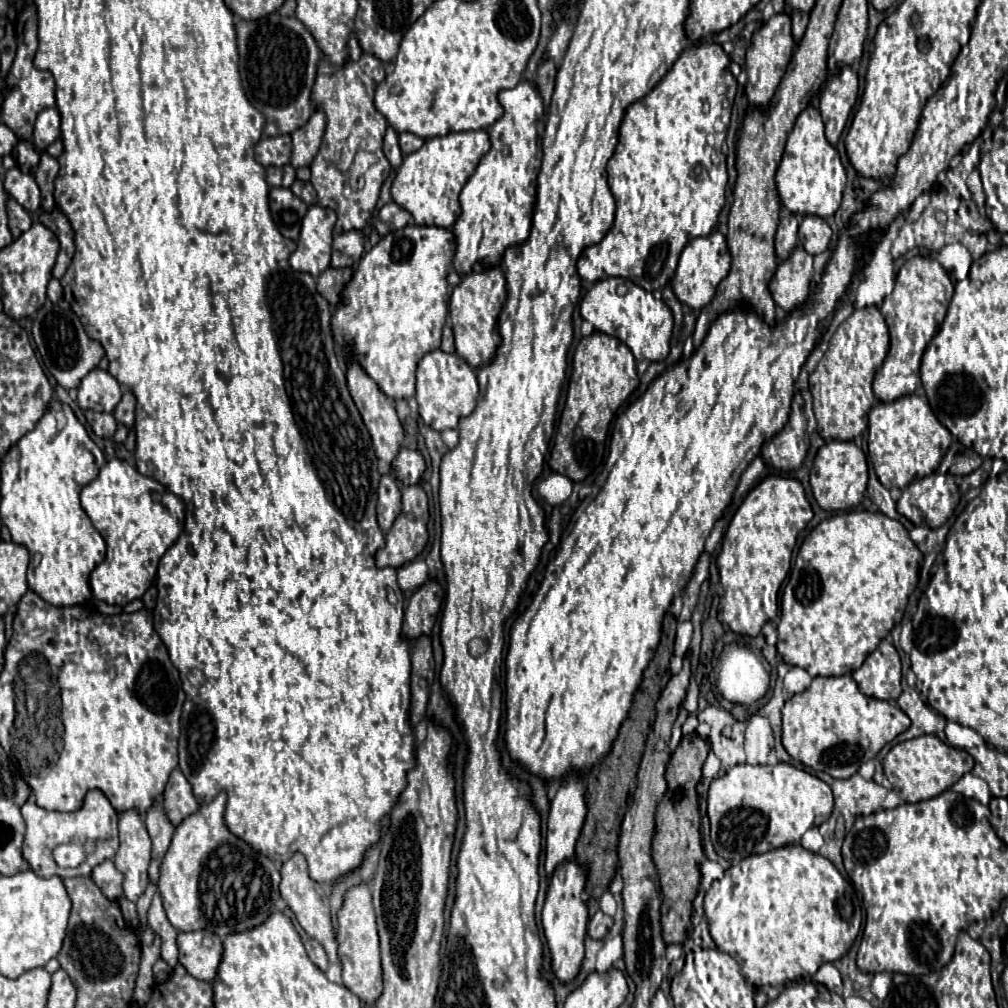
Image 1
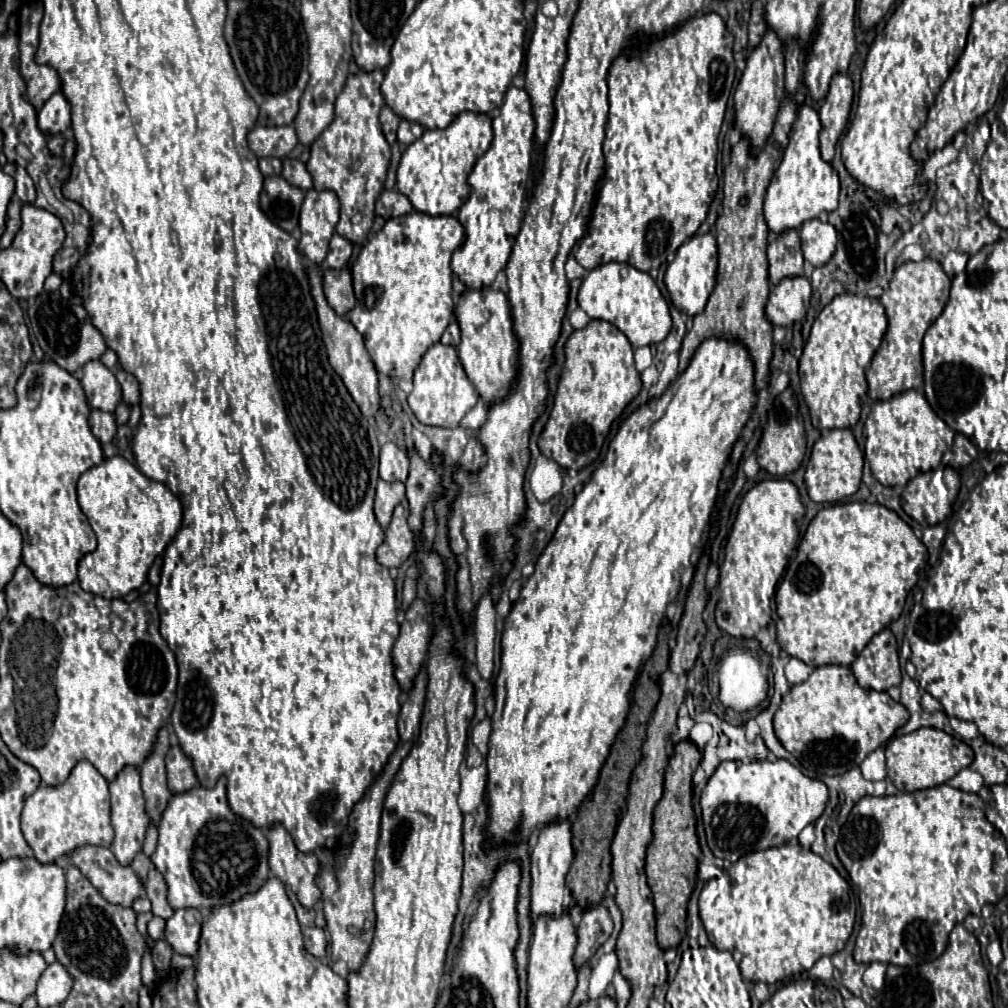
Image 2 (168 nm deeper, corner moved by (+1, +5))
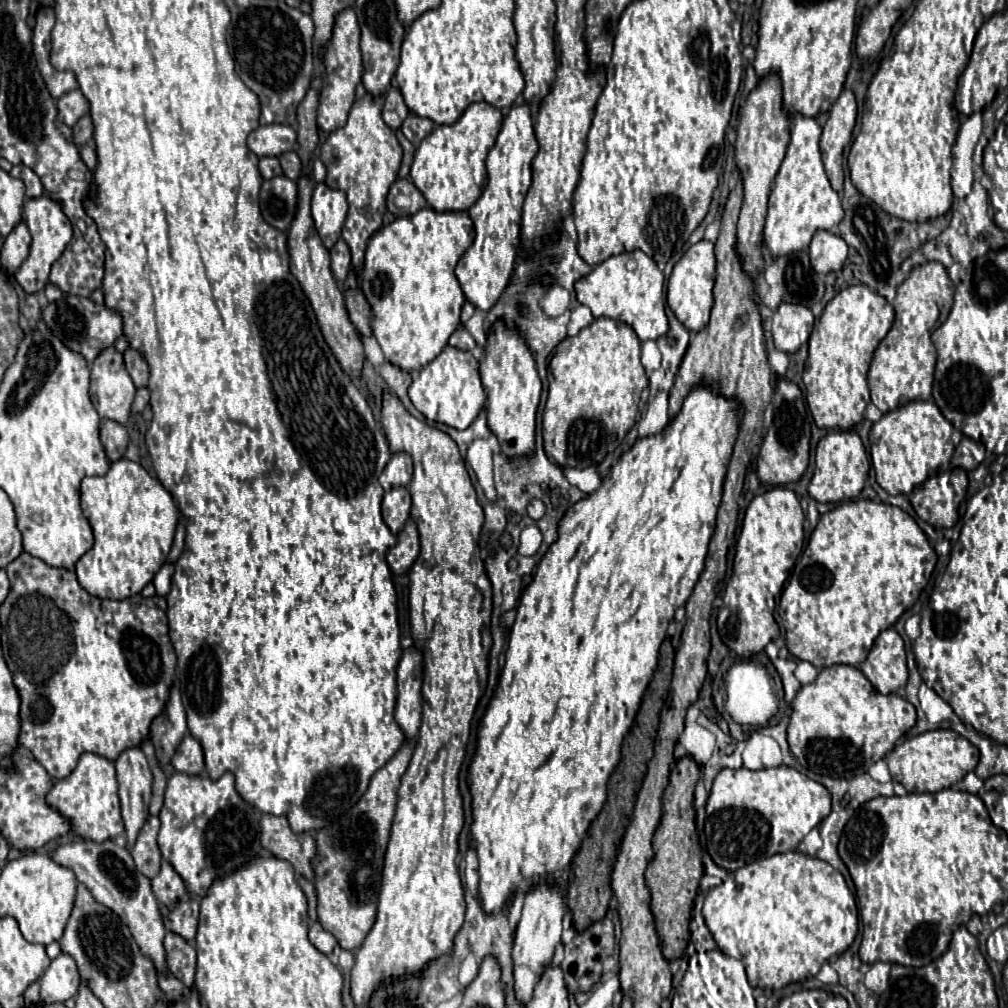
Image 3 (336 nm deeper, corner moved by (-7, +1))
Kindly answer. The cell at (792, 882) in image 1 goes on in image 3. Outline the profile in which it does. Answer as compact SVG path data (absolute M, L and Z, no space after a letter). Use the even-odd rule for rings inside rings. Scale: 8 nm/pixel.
M814 828L799 844L800 852L794 850L756 860L740 868L738 872L732 872L728 882L712 888L706 894L702 914L708 930L712 932L718 948L724 950L724 954L732 958L738 958L740 954L746 966L748 980L752 982L754 988L780 990L788 984L815 976L826 960L848 950L848 946L856 938L858 908L854 894L850 894L850 888L846 886L846 880L838 870L834 870L828 862L820 858L812 858L820 850L820 846L822 838L818 828Z

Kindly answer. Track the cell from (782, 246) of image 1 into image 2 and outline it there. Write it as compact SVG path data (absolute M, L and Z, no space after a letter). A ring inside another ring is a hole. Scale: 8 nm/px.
M790 230L778 236L768 246L768 282L776 286L776 282L784 278L804 276L804 256L800 250L800 238L796 230Z

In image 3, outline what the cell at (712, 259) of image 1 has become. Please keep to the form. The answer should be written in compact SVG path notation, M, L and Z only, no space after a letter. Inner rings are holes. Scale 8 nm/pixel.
M702 240L694 246L690 246L686 250L686 254L676 262L676 266L670 274L668 294L666 294L668 306L672 308L676 318L680 318L680 322L684 322L684 326L688 326L690 332L698 332L708 324L710 310L712 310L712 304L714 304L714 296L712 296L714 280L716 280L714 244L708 242L708 240Z

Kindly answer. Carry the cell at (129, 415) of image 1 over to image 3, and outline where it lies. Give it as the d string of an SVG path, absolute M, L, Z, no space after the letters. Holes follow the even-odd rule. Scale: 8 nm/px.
M128 348L124 352L124 364L126 364L126 370L128 370L136 388L148 386L148 364L144 362L144 358L136 350Z

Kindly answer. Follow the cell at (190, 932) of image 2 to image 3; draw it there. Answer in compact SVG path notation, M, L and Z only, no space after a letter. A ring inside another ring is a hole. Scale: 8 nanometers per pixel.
M182 898L176 908L166 914L164 926L166 930L182 936L186 942L196 940L196 930L198 930L198 916L200 916L200 902L192 898Z

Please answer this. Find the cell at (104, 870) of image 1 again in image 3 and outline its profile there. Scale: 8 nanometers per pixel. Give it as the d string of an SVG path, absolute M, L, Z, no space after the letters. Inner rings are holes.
M74 840L70 844L56 848L52 858L56 864L70 868L76 874L78 882L82 882L100 904L108 906L112 912L120 916L120 920L130 928L140 950L148 958L152 958L156 970L166 970L166 952L162 946L166 928L158 910L158 900L150 888L150 880L136 870L134 860L126 848L120 848L110 840L102 844Z

